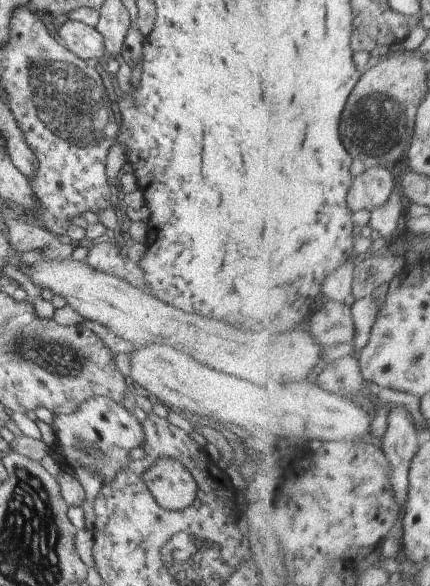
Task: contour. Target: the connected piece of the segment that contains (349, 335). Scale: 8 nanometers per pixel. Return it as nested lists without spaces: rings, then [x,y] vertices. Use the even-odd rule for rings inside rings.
[[[328,300],[311,320],[311,334],[321,348],[353,344],[355,333],[352,307],[343,303]]]

